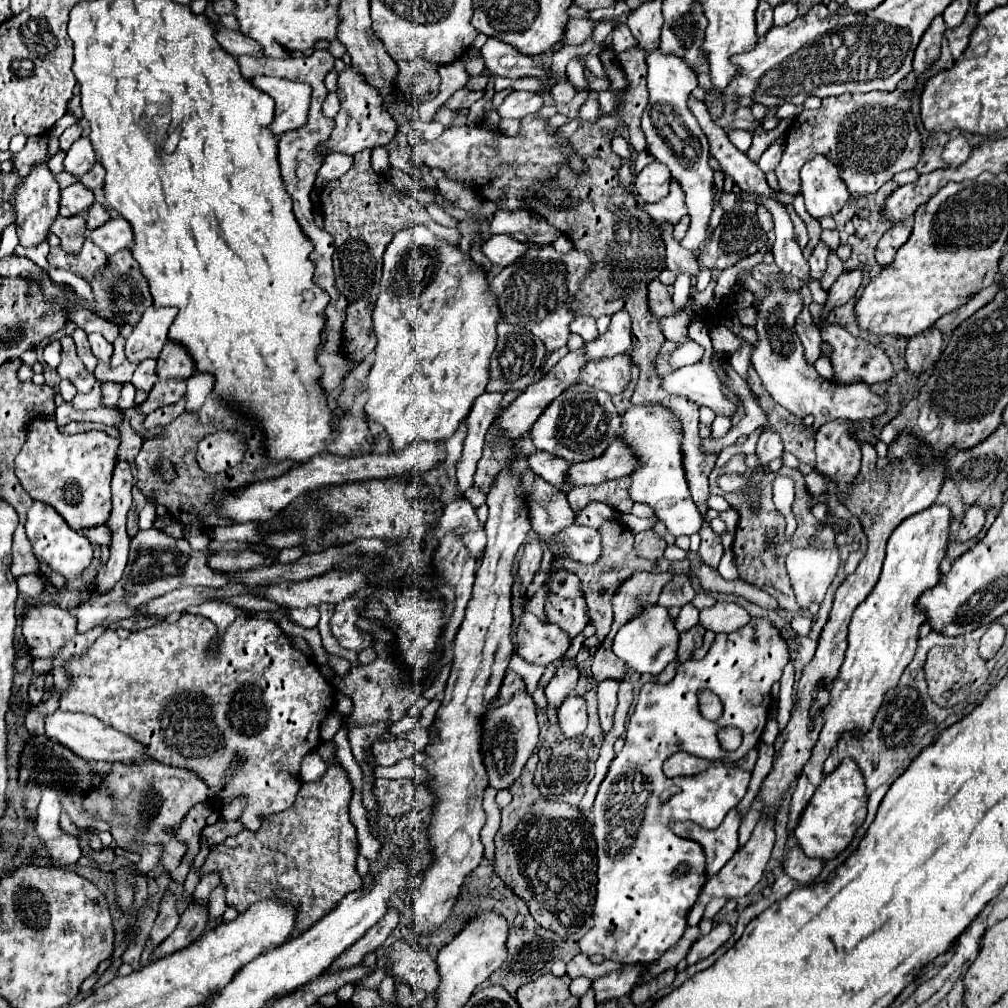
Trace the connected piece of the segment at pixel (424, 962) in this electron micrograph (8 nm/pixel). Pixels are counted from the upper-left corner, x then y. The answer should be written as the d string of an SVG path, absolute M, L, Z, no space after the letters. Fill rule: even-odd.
M396 942L388 956L392 972L406 984L426 992L434 992L438 988L438 966L428 952L418 952L410 942Z

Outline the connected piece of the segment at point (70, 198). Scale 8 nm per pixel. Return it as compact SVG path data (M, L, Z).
M80 182L62 190L60 198L60 216L76 216L88 210L94 202L94 194L88 192Z

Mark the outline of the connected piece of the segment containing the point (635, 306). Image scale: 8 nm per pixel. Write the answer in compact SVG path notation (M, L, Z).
M632 48L624 50L618 54L620 64L626 70L626 76L630 80L630 86L626 90L626 96L614 116L604 116L598 118L596 122L588 122L582 118L572 120L570 124L560 128L560 134L572 142L574 150L582 154L582 158L588 164L588 170L582 174L572 174L568 172L568 166L560 170L558 176L558 186L570 192L570 208L552 208L546 206L544 200L538 197L529 196L528 202L533 205L534 210L548 220L550 226L554 226L558 232L568 236L574 242L576 250L584 250L592 256L594 266L592 270L584 276L580 290L574 294L570 302L570 310L580 316L592 316L598 318L602 314L614 314L612 308L616 310L626 310L632 316L632 328L634 328L634 348L632 348L632 360L640 368L640 380L636 386L636 398L640 404L662 404L668 406L674 416L680 420L682 426L682 454L684 454L684 470L686 470L686 480L690 494L698 506L698 510L704 514L706 512L706 498L710 496L708 490L708 474L712 472L716 464L716 454L704 454L700 450L702 438L698 434L698 406L690 402L684 396L668 394L662 390L662 376L673 369L670 364L670 354L659 354L662 344L666 342L658 318L650 312L648 300L646 300L646 290L648 284L658 278L658 274L666 268L666 244L662 240L658 224L638 208L638 202L634 200L634 194L624 188L618 180L618 170L622 166L622 158L610 150L610 140L612 140L612 130L616 124L622 124L622 118L640 118L648 94L646 94L646 60L642 50Z

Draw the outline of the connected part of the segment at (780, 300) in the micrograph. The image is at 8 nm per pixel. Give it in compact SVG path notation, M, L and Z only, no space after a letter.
M782 272L772 274L770 280L764 284L768 288L768 296L754 302L756 308L756 334L758 340L752 346L750 362L756 368L760 380L764 382L764 388L770 392L774 402L784 406L788 412L792 412L798 418L804 418L808 414L814 416L812 432L816 432L822 424L846 418L846 420L872 420L886 412L886 400L884 396L874 394L866 384L850 384L850 386L834 386L828 380L824 380L814 366L808 366L804 360L804 348L794 332L794 324L798 314L804 308L802 296L792 290Z

